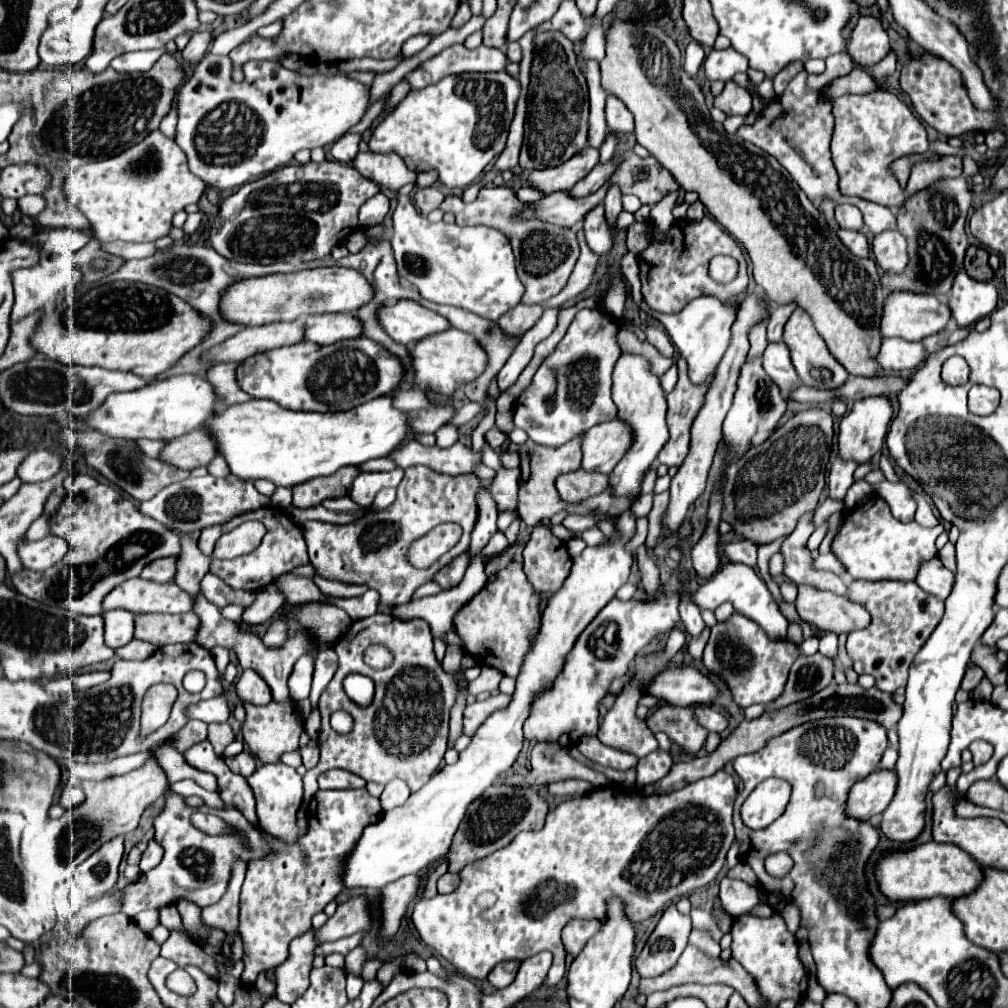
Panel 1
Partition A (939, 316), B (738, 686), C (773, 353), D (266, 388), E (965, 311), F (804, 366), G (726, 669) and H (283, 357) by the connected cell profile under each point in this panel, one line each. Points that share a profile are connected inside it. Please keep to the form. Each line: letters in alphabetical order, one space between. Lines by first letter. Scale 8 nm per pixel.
A
B G
C
D H
E
F

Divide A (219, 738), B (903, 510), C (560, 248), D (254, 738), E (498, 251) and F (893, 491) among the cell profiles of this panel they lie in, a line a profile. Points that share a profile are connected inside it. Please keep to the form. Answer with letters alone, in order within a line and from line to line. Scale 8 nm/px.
A
B F
C
D
E

